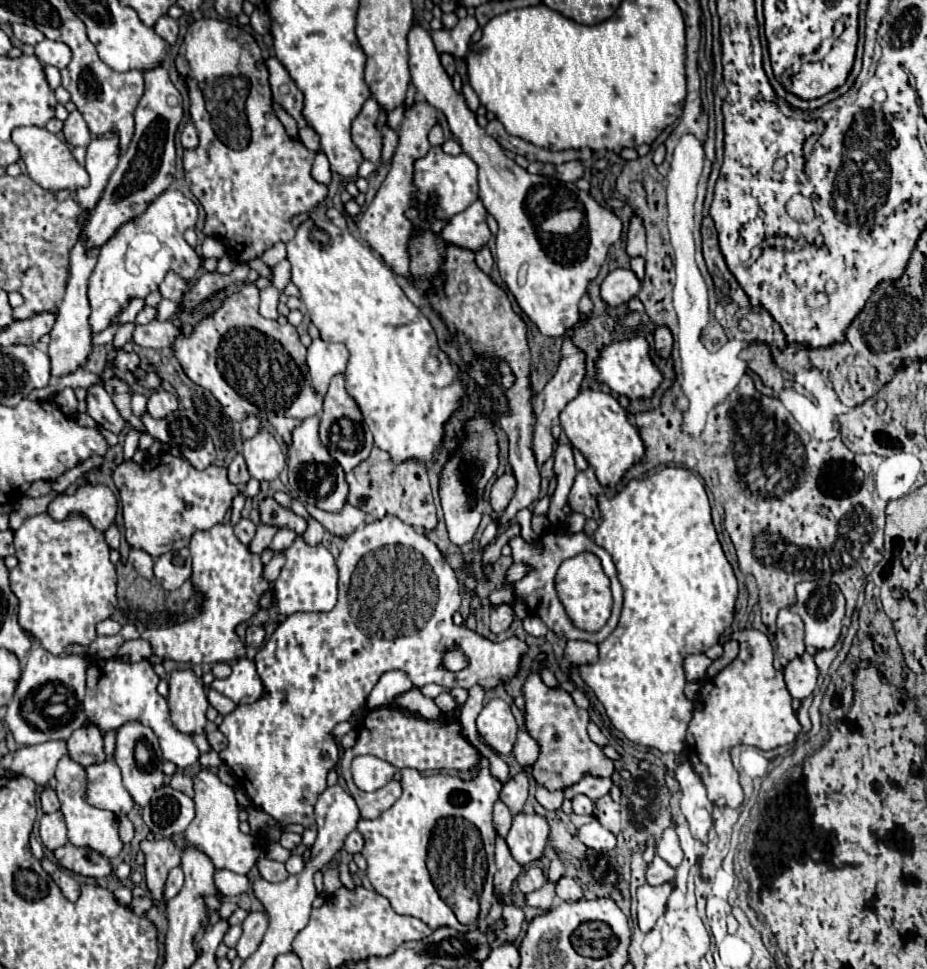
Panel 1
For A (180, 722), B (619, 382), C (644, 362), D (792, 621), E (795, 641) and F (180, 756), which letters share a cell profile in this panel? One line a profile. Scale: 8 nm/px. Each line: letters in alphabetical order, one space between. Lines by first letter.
A
B C
D E
F

